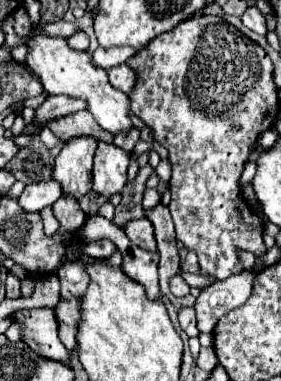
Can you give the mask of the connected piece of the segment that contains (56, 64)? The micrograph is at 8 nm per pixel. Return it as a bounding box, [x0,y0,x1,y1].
[26,36,132,134]

